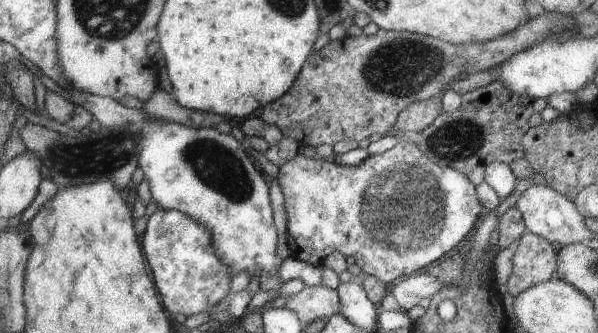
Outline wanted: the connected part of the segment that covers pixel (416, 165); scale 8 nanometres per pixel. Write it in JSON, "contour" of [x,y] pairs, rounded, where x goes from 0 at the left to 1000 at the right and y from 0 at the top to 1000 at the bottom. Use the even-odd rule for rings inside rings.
{"contour":[[[676,417],[659,435],[656,447],[645,453],[645,459],[617,468],[605,489],[589,495],[589,502],[552,489],[542,477],[528,477],[528,471],[508,471],[508,465],[500,459],[480,489],[475,489],[475,495],[465,502],[463,544],[472,562],[477,595],[477,628],[482,646],[482,739],[488,754],[488,772],[502,778],[517,796],[537,796],[548,766],[557,757],[567,757],[579,775],[592,772],[607,826],[622,826],[649,859],[676,832],[696,823],[701,808],[729,784],[732,772],[749,760],[756,742],[763,742],[789,694],[789,682],[796,676],[796,664],[803,652],[803,634],[806,634],[806,616],[798,598],[796,559],[779,529],[773,526],[769,514],[763,514],[763,508],[734,502],[732,492],[722,489],[719,477],[709,468],[709,459],[702,453],[697,435],[679,429]]]}

